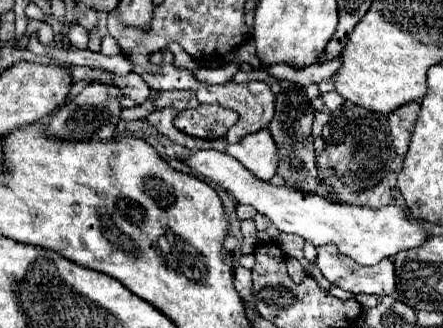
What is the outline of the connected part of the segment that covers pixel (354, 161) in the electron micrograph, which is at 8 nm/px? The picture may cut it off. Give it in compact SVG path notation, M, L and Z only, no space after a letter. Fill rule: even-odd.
M346 101L346 107L332 111L330 121L324 125L322 137L326 139L330 165L336 169L342 181L350 185L354 191L376 185L382 179L382 175L386 175L390 159L396 155L392 149L388 117L382 113L368 111L348 101Z

